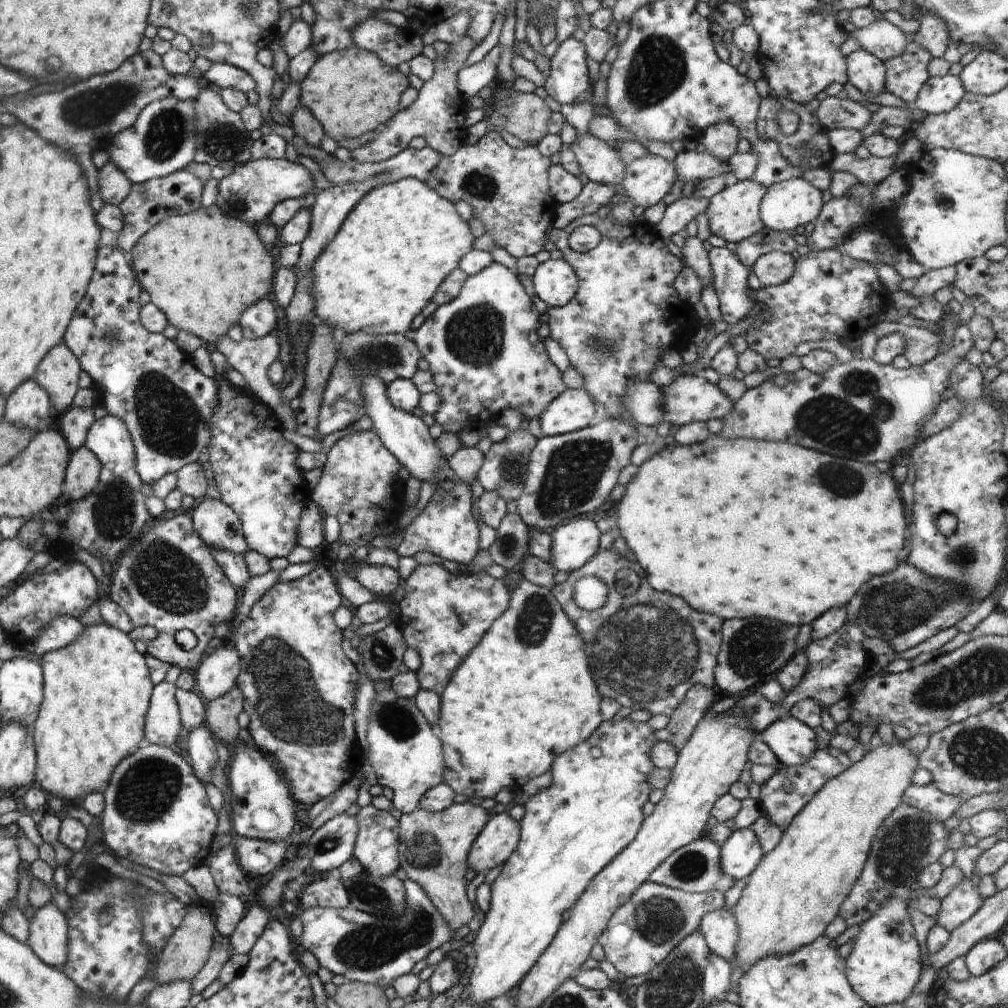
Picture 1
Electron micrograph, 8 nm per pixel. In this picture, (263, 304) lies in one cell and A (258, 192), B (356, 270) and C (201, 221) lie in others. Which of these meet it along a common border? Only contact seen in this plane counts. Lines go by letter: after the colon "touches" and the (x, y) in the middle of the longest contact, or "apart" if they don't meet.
A: apart
B: apart
C: touches (247, 307)

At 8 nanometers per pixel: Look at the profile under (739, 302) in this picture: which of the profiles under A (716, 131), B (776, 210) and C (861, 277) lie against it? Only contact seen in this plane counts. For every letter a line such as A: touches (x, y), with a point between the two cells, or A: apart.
A: apart
B: apart
C: touches (750, 295)

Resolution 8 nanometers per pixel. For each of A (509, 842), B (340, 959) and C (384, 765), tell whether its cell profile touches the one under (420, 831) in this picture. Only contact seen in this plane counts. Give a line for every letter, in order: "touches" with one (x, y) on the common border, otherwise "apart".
A: touches (473, 841)
B: touches (433, 905)
C: touches (411, 811)

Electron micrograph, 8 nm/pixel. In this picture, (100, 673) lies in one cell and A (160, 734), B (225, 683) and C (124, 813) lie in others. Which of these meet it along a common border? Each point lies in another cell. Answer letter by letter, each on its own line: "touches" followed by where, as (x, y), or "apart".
A: touches (146, 714)
B: apart
C: touches (110, 779)

